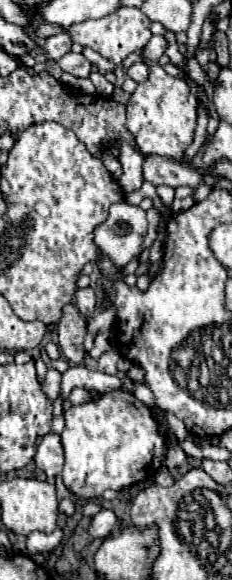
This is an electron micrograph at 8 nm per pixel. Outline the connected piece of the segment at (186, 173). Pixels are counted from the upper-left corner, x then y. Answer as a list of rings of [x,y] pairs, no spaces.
[[[146,156],[144,158],[144,180],[152,182],[154,186],[166,184],[172,188],[190,186],[196,188],[200,182],[200,172],[192,170],[190,166],[182,166],[178,160],[162,158],[162,156]]]

